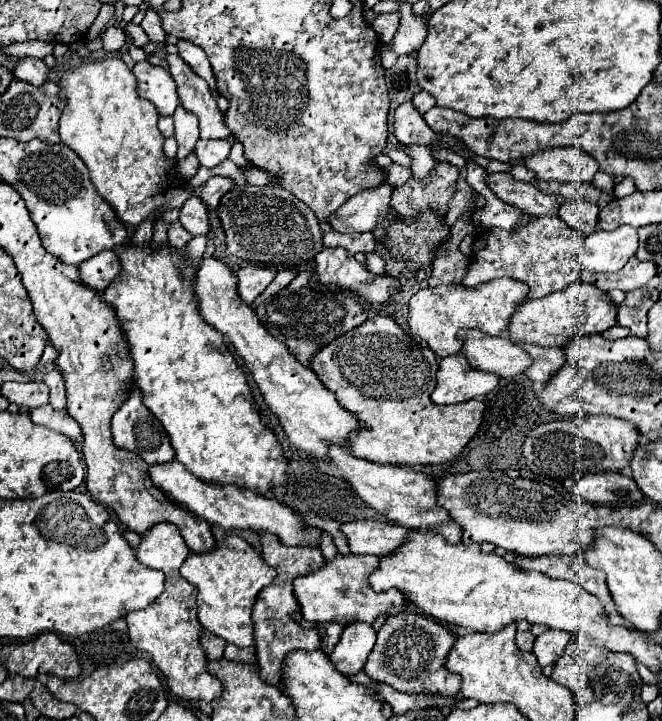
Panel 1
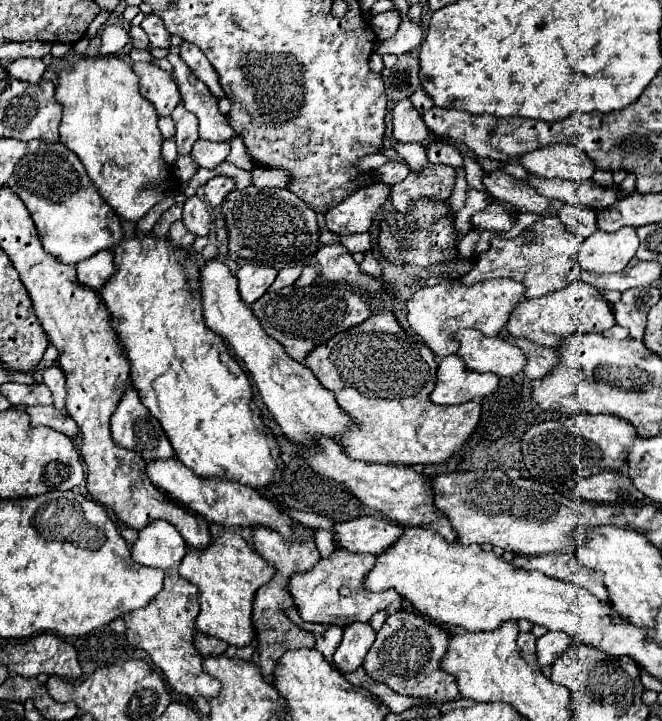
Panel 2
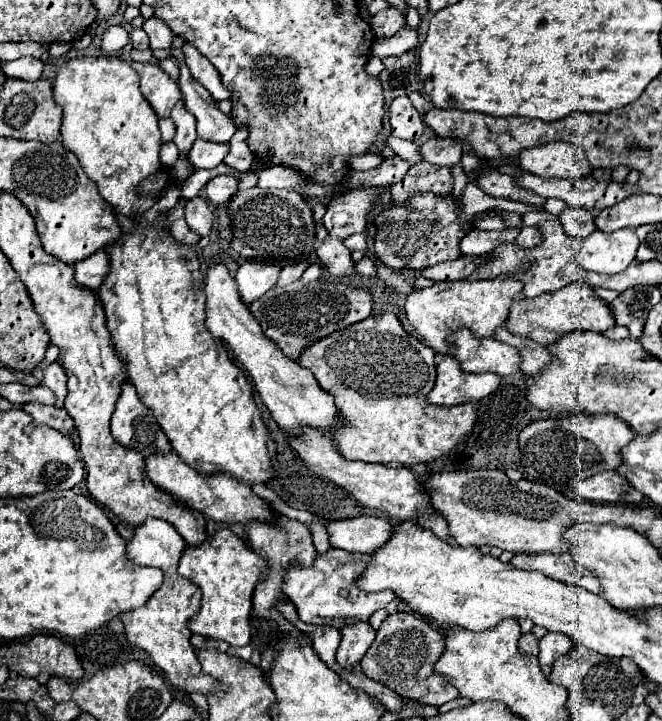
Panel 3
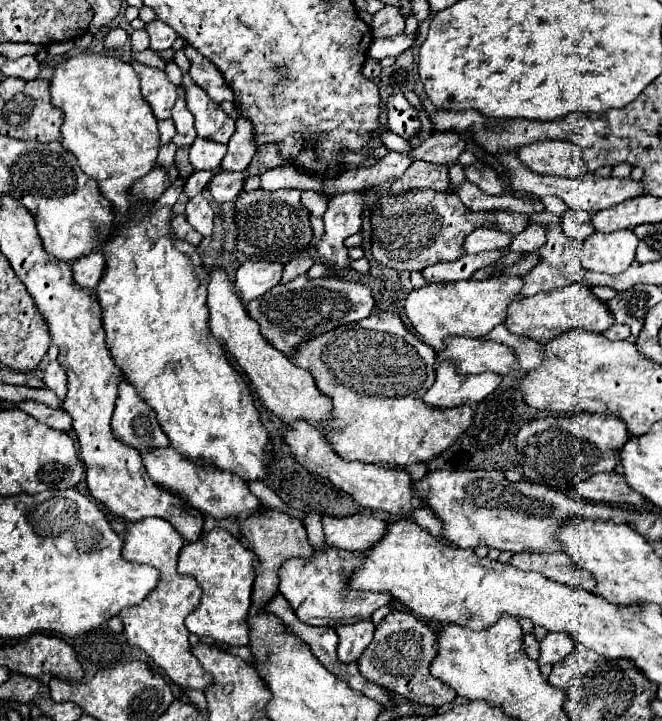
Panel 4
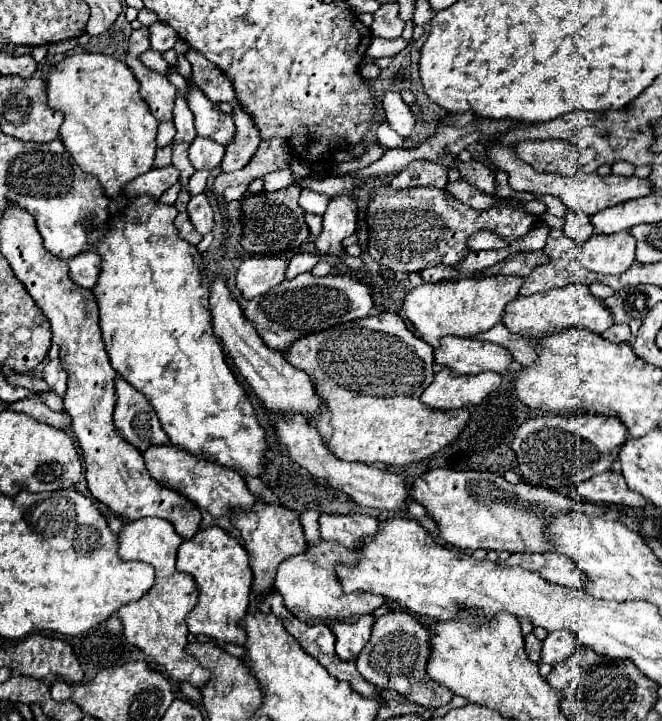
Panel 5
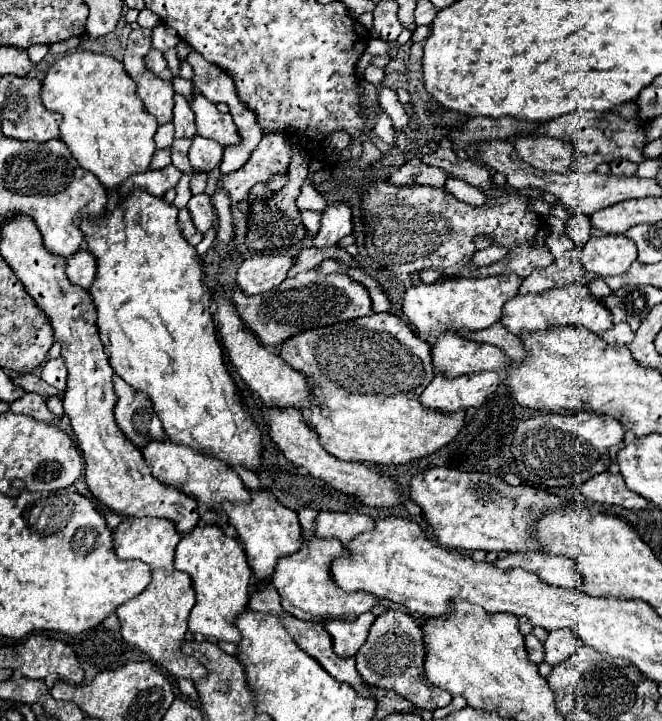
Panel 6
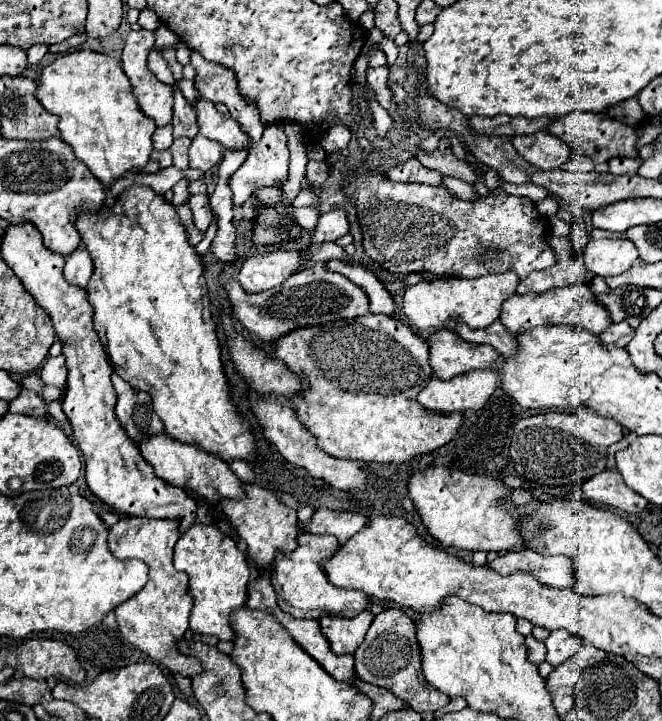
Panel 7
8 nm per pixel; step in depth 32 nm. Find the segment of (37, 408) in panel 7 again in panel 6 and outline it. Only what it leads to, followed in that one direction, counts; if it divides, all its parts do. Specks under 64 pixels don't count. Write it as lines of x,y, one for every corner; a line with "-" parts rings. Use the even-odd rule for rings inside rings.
26,394
26,396
22,396
22,400
16,400
16,402
10,404
10,410
16,412
16,414
28,414
28,416
40,420
40,422
48,422
48,424
54,424
54,426
58,426
58,424
64,422
64,416
52,414
48,410
44,398
38,396
38,394

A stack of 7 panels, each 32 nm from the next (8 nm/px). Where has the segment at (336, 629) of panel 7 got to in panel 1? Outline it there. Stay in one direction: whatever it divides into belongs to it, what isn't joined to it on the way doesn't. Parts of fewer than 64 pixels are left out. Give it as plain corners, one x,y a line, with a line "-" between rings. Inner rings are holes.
354,622
352,626
344,628
340,640
330,652
330,662
334,664
336,670
344,672
346,676
354,676
364,668
370,650
374,648
374,642
376,642
374,628
364,622

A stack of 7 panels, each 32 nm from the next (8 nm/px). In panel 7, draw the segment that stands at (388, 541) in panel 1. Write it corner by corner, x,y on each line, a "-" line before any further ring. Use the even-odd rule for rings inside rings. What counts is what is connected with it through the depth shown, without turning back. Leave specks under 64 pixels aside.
320,508
312,516
308,524
298,524
302,530
308,530
312,534
332,534
338,538
340,544
346,544
356,532
368,526
368,516
354,514
354,512
340,512
340,510
328,510

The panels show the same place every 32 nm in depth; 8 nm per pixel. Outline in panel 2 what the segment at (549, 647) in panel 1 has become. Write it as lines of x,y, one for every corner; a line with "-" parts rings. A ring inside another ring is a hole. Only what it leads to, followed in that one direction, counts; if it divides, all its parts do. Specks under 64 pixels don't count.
546,632
544,636
540,636
536,640
536,656
538,656
538,664
540,666
548,666
554,664
556,658
560,658
566,648
570,646
572,638
566,636
564,632

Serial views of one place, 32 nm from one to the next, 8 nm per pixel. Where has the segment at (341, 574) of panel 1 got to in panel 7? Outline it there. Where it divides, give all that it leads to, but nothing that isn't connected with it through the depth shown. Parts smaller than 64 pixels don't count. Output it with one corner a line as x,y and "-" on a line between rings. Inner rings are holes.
302,532
298,536
298,548
294,552
276,556
270,580
278,594
278,606
284,612
302,620
318,620
322,616
354,618
360,612
368,610
368,606
372,604
368,594
358,590
342,590
330,584
326,572
322,570
322,562
332,558
338,550
340,550
340,542
334,536
314,536

